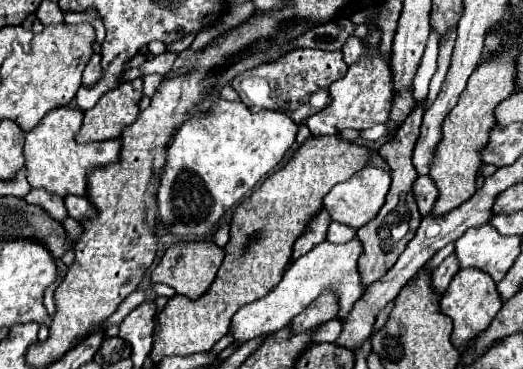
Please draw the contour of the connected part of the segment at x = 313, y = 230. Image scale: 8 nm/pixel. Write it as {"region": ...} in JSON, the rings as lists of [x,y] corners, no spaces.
{"region":[[[322,208],[322,212],[318,212],[316,218],[308,224],[306,232],[296,240],[296,244],[294,244],[294,252],[292,252],[292,258],[294,258],[294,260],[296,260],[298,256],[310,252],[316,244],[320,244],[320,242],[326,240],[326,230],[328,230],[330,220],[332,220],[330,214]]]}

